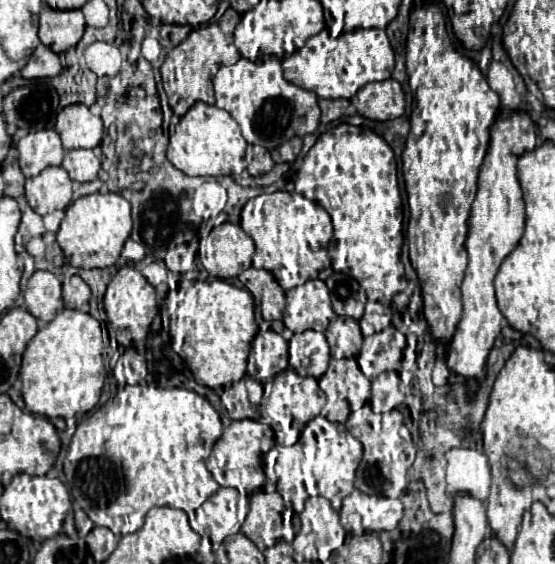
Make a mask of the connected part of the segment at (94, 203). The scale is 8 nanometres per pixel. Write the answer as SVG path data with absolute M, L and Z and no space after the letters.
M93 193L79 197L67 207L65 219L57 231L57 243L63 249L65 259L73 267L95 269L95 267L111 267L123 249L131 233L131 205L119 193Z

